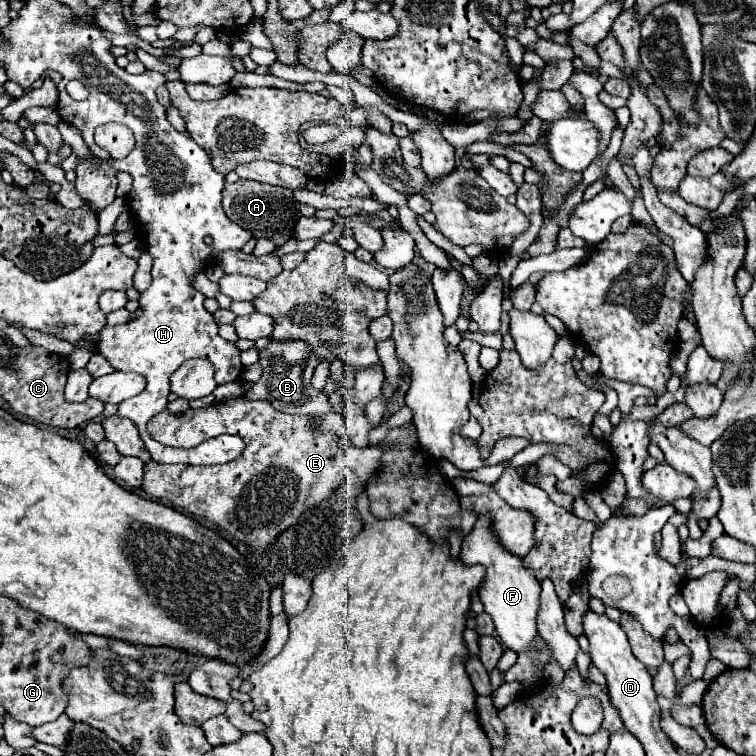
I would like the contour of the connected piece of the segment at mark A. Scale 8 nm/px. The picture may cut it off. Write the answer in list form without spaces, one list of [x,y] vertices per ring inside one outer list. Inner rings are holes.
[[[237,180],[223,188],[223,210],[231,222],[245,226],[255,238],[273,240],[277,246],[293,240],[293,230],[299,218],[299,204],[293,196],[279,196],[279,186],[255,182],[255,180]]]

